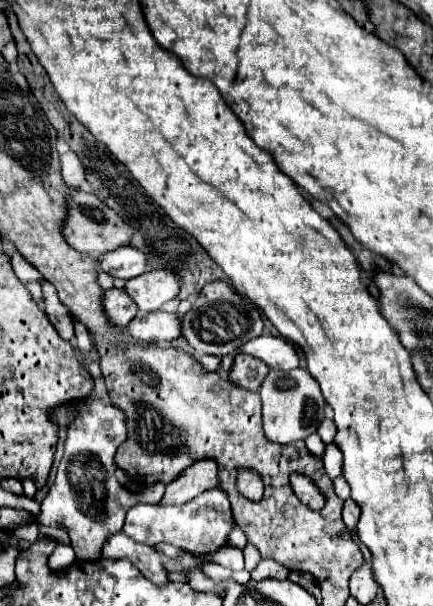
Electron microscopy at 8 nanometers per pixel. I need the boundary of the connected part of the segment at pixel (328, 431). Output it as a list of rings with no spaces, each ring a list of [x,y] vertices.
[[[322,420],[322,424],[318,426],[318,434],[320,434],[320,438],[324,440],[324,444],[330,444],[330,442],[334,442],[334,434],[336,434],[336,426],[334,426],[334,422],[332,420]]]

